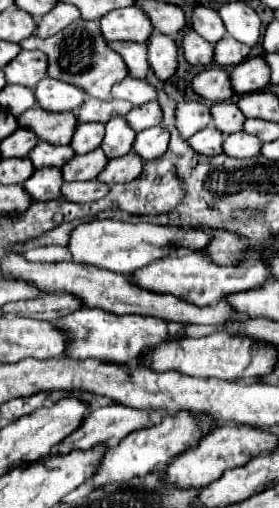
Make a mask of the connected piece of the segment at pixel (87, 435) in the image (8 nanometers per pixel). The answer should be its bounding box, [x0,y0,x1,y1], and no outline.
[54,403,150,455]

